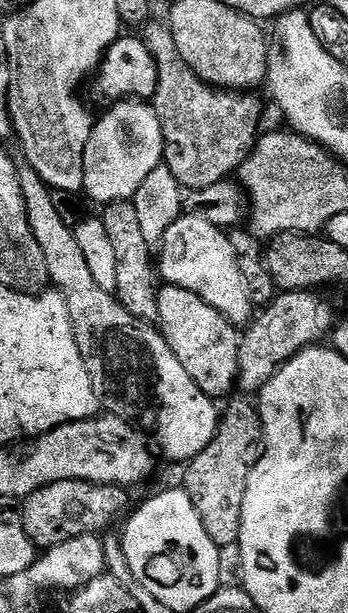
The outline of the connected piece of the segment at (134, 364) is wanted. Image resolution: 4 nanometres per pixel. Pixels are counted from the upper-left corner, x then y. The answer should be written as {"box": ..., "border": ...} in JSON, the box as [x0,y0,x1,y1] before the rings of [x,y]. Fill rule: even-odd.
{"box":[19,168,216,462],"border":[[[23,168],[19,170],[19,183],[25,196],[29,228],[33,228],[33,236],[37,236],[37,244],[41,244],[41,252],[49,268],[50,285],[58,290],[69,308],[77,348],[81,352],[81,360],[85,360],[85,372],[89,372],[89,384],[93,384],[95,399],[108,415],[138,428],[147,439],[152,455],[159,457],[160,454],[167,462],[190,462],[215,438],[216,427],[207,426],[207,405],[213,401],[212,395],[205,393],[193,380],[193,376],[185,372],[181,360],[173,356],[169,344],[152,323],[142,322],[137,316],[125,312],[114,293],[102,290],[97,280],[93,280],[89,264],[85,264],[85,256],[81,256],[81,248],[77,248],[74,229],[70,225],[67,227],[66,220],[59,215],[56,195],[41,180],[41,176],[37,176],[35,170]]]}

